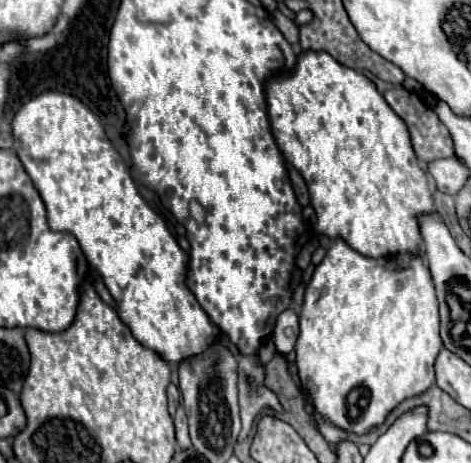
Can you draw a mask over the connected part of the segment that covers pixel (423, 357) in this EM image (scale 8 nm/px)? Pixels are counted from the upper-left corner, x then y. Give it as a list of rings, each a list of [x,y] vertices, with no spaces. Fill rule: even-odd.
[[[343,238],[333,242],[335,244],[317,264],[313,278],[305,288],[295,362],[317,414],[343,430],[365,434],[375,424],[381,424],[401,400],[425,392],[435,382],[433,364],[443,348],[439,336],[437,296],[423,252],[367,258],[355,252]]]

